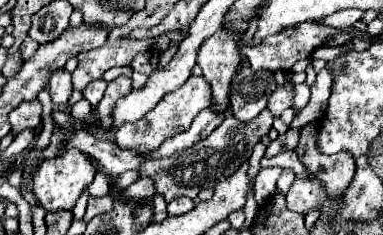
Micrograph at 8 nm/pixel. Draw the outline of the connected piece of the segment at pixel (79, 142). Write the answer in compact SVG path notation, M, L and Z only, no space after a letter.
M74 131L74 139L70 139L70 143L66 143L66 149L70 149L70 147L80 149L84 155L94 157L94 161L98 161L102 165L102 169L112 177L118 177L130 169L138 169L146 161L144 155L140 155L136 151L124 151L114 141L96 139L88 131Z

